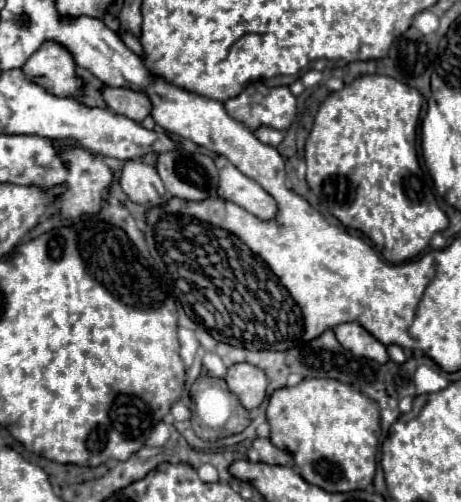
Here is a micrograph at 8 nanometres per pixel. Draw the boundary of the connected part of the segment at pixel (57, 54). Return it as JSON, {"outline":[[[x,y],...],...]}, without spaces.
{"outline":[[[48,41],[24,63],[22,71],[28,81],[42,85],[58,97],[76,97],[82,81],[76,77],[74,67],[74,57],[64,47]]]}

